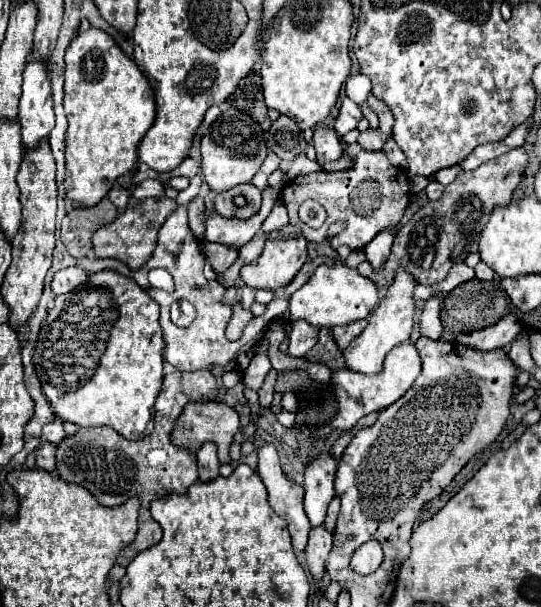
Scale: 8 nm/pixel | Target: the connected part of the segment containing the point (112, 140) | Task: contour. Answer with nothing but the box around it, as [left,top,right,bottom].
[65,27,155,207]

